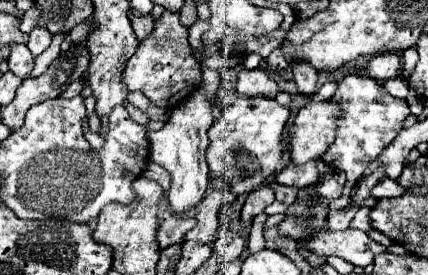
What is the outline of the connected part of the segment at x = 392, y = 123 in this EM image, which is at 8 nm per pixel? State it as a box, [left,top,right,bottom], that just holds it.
[322,75,410,195]

